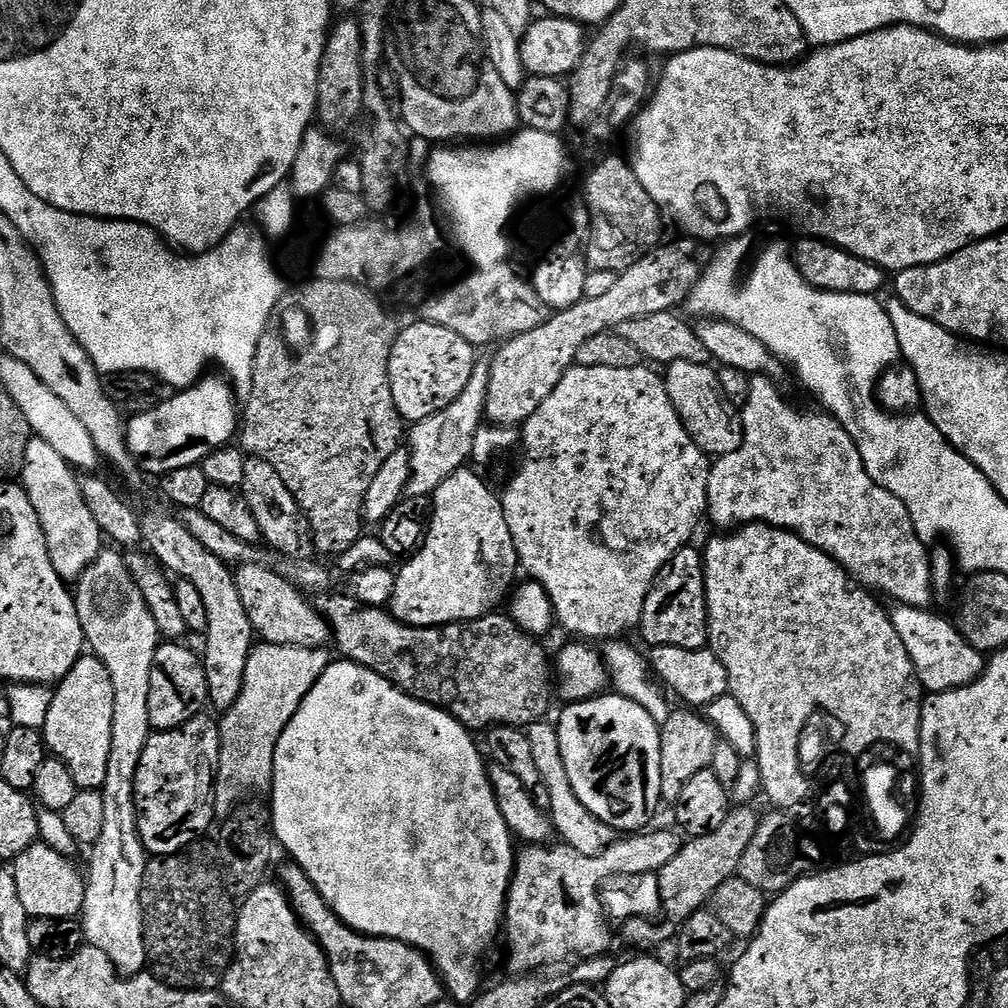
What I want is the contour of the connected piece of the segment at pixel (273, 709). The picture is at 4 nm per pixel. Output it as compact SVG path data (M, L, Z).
M257 643L248 654L244 670L244 681L238 698L228 712L219 717L220 752L214 765L214 812L217 817L228 818L237 811L236 807L247 798L251 792L259 788L267 789L272 783L272 762L274 750L282 730L294 718L298 706L302 706L304 696L318 682L318 678L326 671L330 657L322 650L323 647L294 648L278 646L277 644Z

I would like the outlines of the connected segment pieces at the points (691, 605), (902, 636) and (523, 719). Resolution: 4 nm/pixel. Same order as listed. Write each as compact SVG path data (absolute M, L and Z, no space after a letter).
M699 551L687 552L673 556L666 566L662 566L644 600L638 632L644 635L645 642L652 648L674 646L694 650L705 647L706 609L702 599L704 590L702 556Z
M897 605L896 609L891 609L890 619L894 630L898 634L901 646L904 648L914 673L914 680L917 685L920 684L925 688L925 693L935 694L937 692L949 692L955 688L967 688L976 679L979 678L982 671L981 653L969 647L960 635L956 633L955 627L947 619L944 620L940 616L935 616L932 612L924 612L928 610L919 610L911 605Z
M348 598L327 600L323 601L324 608L343 659L389 680L410 699L429 704L431 708L441 708L464 728L492 728L495 724L516 728L519 724L531 726L547 717L544 715L548 712L548 699L554 696L553 685L548 685L550 660L548 662L543 650L536 645L539 643L522 632L507 615L489 614L477 620L465 620L463 624L444 624L440 628L414 628L400 623L381 608L357 606Z

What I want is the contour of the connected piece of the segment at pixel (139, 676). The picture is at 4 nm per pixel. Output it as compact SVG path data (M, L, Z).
M108 550L101 551L100 555L96 557L95 560L92 561L92 564L89 565L88 569L84 571L80 577L75 580L74 588L76 588L76 596L74 592L74 611L76 614L76 621L80 624L80 629L82 630L82 634L84 635L85 645L90 649L91 655L95 656L97 660L100 662L100 667L104 669L104 674L108 678L108 683L112 688L112 741L110 742L110 746L108 747L108 772L104 775L104 784L102 787L103 792L103 800L102 800L102 817L103 820L101 822L101 826L99 832L96 835L94 843L91 845L92 848L92 857L88 860L88 880L86 876L86 887L84 888L84 907L82 909L82 921L84 920L84 936L89 940L91 947L96 949L97 951L104 954L107 957L108 964L115 966L117 969L120 968L128 968L132 963L135 962L136 956L131 952L128 947L131 946L132 943L137 943L138 940L138 929L142 924L142 917L139 910L140 903L140 878L142 875L141 865L138 863L136 865L136 860L132 857L132 852L128 849L128 832L130 836L130 828L124 825L124 812L120 809L120 800L116 795L119 794L120 791L125 791L126 784L124 784L120 779L127 777L129 775L130 769L133 767L134 762L140 756L142 750L144 749L144 744L147 742L148 737L150 735L150 729L148 726L148 671L150 670L150 666L152 665L152 659L154 658L154 654L156 653L156 649L158 647L158 639L156 640L156 636L158 637L155 625L150 621L149 613L147 609L143 605L143 601L137 596L135 591L127 592L124 587L130 584L129 575L126 573L126 568L120 565L120 560L115 556L114 553L108 552Z

